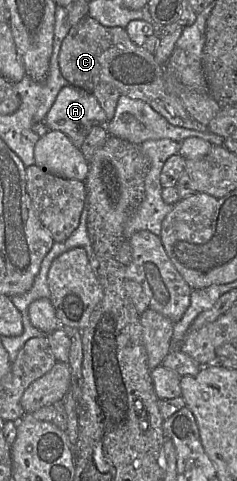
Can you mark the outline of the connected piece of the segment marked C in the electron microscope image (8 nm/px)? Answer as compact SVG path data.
M90 16L84 17L77 25L69 28L69 32L63 39L59 52L59 68L62 76L75 88L91 93L98 86L110 86L120 95L149 104L168 123L174 126L196 131L207 131L207 126L203 126L192 118L181 100L167 91L164 67L157 63L154 54L144 47L136 45L130 39L125 28L105 27Z

